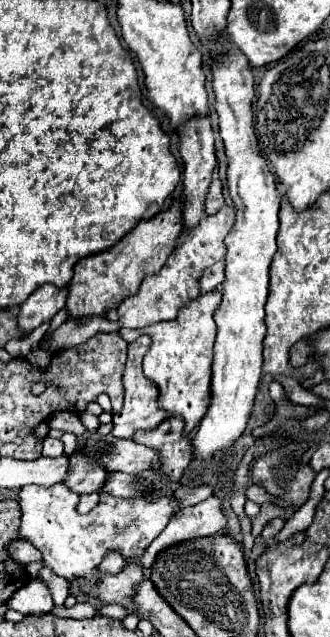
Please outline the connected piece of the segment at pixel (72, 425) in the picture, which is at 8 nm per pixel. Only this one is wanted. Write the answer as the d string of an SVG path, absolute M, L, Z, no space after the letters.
M57 412L57 414L53 414L51 418L49 418L49 426L53 428L53 424L55 424L55 428L59 428L59 430L69 430L69 432L73 432L75 436L81 436L87 428L83 426L83 422L75 416L75 414L71 414L71 412Z

